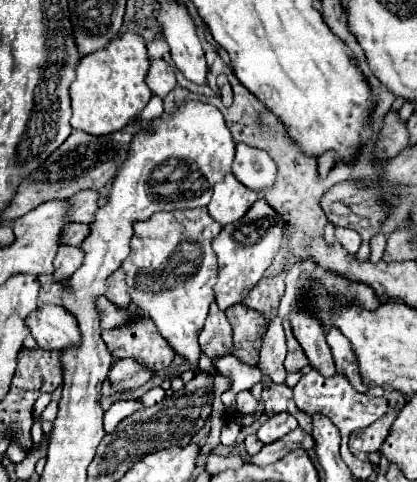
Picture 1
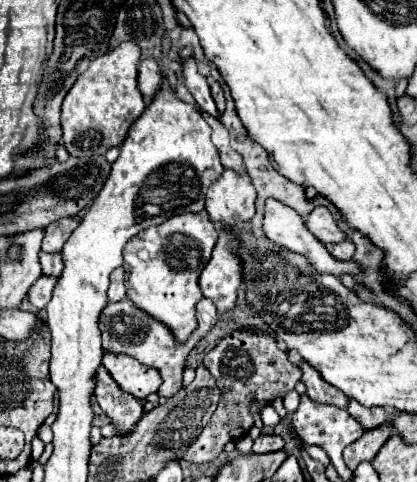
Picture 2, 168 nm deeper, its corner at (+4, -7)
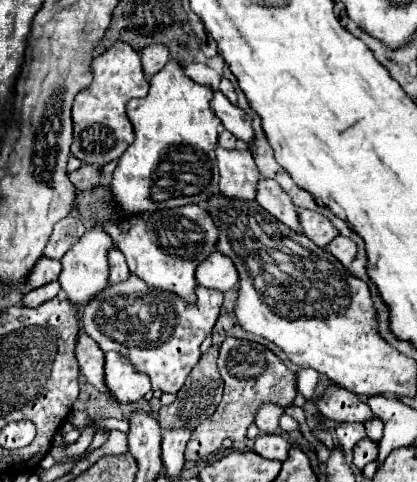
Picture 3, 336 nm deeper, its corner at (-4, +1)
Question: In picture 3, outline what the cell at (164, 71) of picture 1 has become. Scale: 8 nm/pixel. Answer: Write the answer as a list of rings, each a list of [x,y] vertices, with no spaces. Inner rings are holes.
[[[150,44],[148,48],[140,50],[142,56],[142,66],[144,66],[144,74],[150,80],[156,72],[160,72],[166,62],[170,60],[170,52],[168,48],[164,48],[164,44]]]

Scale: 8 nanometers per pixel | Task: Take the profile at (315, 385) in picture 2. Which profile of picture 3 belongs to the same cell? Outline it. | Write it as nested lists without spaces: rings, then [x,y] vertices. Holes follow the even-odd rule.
[[[336,384],[326,386],[326,390],[314,400],[320,414],[330,420],[348,420],[348,422],[364,422],[372,418],[368,404],[354,392],[338,388]]]

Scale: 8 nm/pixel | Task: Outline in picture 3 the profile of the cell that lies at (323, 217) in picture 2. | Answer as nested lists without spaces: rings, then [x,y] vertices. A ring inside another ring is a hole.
[[[300,210],[300,224],[302,224],[302,234],[308,236],[314,244],[318,246],[326,246],[330,240],[334,240],[338,236],[336,226],[320,212],[312,212],[312,210]]]

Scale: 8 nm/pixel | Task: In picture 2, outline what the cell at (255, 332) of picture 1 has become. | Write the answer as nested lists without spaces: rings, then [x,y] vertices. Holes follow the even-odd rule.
[[[236,330],[222,338],[204,356],[204,366],[216,378],[218,388],[222,390],[222,400],[200,436],[184,452],[182,458],[190,464],[212,462],[214,458],[218,458],[226,442],[246,436],[254,426],[254,416],[250,414],[252,402],[256,402],[258,410],[262,410],[266,404],[272,404],[276,398],[284,398],[290,390],[294,390],[294,384],[302,378],[302,370],[290,364],[288,354],[278,348],[276,340],[248,330]]]

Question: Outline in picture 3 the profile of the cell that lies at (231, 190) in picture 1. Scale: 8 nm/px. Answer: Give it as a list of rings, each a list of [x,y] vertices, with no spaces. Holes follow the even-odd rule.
[[[216,148],[220,170],[220,194],[234,200],[254,200],[260,172],[248,150],[224,150]]]

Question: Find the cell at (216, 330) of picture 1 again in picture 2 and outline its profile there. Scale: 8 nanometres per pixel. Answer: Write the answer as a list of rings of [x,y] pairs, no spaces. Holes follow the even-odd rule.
[[[124,298],[120,302],[108,302],[106,310],[100,316],[102,348],[104,348],[104,352],[112,352],[112,354],[128,354],[128,356],[136,358],[140,364],[144,364],[148,368],[156,368],[162,376],[158,396],[160,398],[172,398],[180,390],[182,370],[186,366],[186,356],[198,344],[198,340],[204,338],[214,328],[216,314],[218,312],[216,312],[216,306],[212,304],[212,300],[202,298],[196,304],[196,318],[198,318],[196,332],[192,332],[192,336],[188,338],[186,344],[180,344],[180,342],[176,342],[176,338],[172,336],[172,332],[168,330],[166,324],[160,324],[158,320],[152,320],[152,316],[146,316],[144,310],[140,310],[132,304],[132,300]],[[172,374],[180,374],[180,376],[172,376]]]

